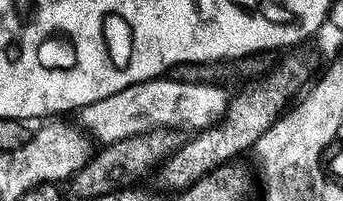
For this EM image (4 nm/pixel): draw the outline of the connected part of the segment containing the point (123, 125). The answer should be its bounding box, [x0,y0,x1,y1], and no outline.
[82,77,228,145]

